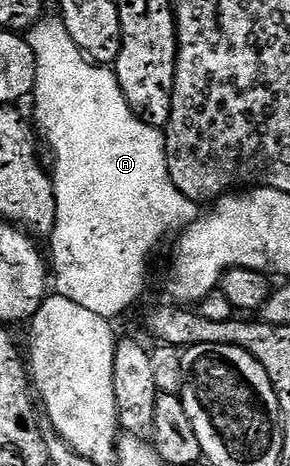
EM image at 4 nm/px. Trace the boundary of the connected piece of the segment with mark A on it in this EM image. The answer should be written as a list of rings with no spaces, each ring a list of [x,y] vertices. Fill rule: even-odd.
[[[42,16],[34,26],[28,28],[24,39],[34,55],[34,89],[31,94],[33,101],[33,125],[47,138],[51,151],[55,154],[55,171],[53,170],[53,182],[55,184],[55,225],[51,228],[49,242],[51,242],[51,255],[49,251],[49,263],[53,268],[53,287],[58,294],[65,296],[69,301],[81,305],[81,309],[89,309],[89,313],[97,313],[102,319],[114,320],[115,315],[127,311],[139,299],[143,286],[147,283],[147,262],[151,254],[159,247],[159,242],[166,235],[174,236],[176,233],[195,222],[201,214],[200,204],[194,199],[185,197],[173,185],[173,177],[169,173],[167,164],[167,141],[164,132],[157,127],[151,127],[145,121],[141,121],[129,109],[129,105],[123,96],[123,90],[114,70],[107,65],[92,62],[83,51],[80,50],[69,31],[65,28],[62,16]]]

